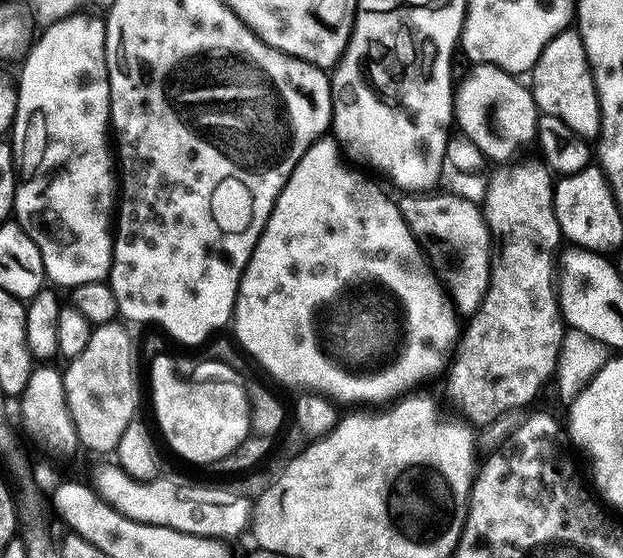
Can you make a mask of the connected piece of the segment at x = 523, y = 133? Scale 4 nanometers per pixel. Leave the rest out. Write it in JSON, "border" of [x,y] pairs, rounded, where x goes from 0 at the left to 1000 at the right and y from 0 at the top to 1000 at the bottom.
{"border":[[[774,113],[759,118],[748,145],[737,149],[729,163],[729,220],[737,240],[761,253],[774,267],[778,287],[791,285],[796,296],[820,287],[833,263],[852,258],[860,247],[860,183],[852,161],[835,147],[804,120]]]}

